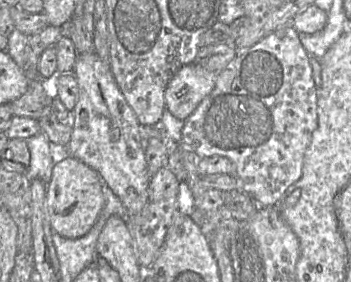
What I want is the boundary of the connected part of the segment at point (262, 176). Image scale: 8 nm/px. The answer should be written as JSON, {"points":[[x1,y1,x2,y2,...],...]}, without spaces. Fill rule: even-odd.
{"points":[[286,25,238,53,217,74,212,91,185,120,181,144,200,159,213,156,229,159,239,189,258,207,273,207,301,175,304,155,317,126,316,102,317,91,312,80,309,56,300,43,298,33]]}

